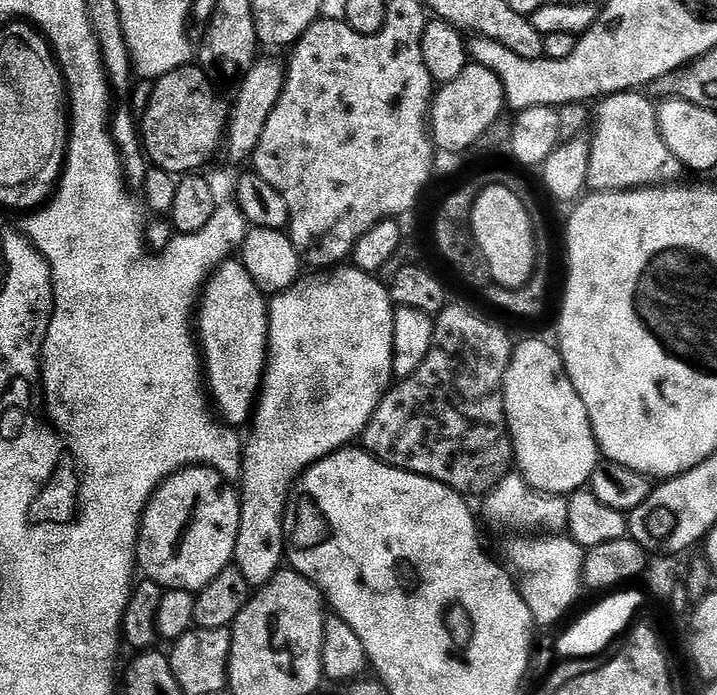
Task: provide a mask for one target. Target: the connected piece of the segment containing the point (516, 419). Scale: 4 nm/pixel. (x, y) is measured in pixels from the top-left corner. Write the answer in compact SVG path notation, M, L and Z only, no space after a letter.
M524 340L513 347L510 366L506 370L504 405L508 433L512 435L514 464L519 475L524 476L526 482L530 482L530 486L550 494L568 496L581 491L591 481L594 470L602 463L600 447L596 444L594 430L586 414L586 406L582 406L582 398L578 398L578 390L574 390L574 382L570 382L566 374L560 349L555 343Z

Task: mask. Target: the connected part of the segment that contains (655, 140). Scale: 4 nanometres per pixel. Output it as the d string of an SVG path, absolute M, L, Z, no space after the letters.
M639 91L620 92L616 96L606 96L594 108L594 126L596 133L590 136L590 170L588 171L588 188L592 190L631 190L660 186L671 181L678 170L677 160L667 149L659 133L656 121L655 103L648 101Z

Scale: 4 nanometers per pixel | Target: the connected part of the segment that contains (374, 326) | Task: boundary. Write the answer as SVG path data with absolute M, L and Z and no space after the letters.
M337 266L331 270L316 270L311 274L301 275L293 288L287 288L282 293L273 295L268 306L268 366L264 370L264 382L258 397L258 403L254 409L254 423L251 425L252 437L247 437L243 445L244 462L242 465L242 485L238 495L240 498L240 525L238 526L238 542L236 543L236 555L234 566L246 578L246 582L253 588L261 588L274 574L281 571L286 560L286 537L284 534L284 518L288 511L290 493L293 491L297 480L313 464L324 460L333 452L347 448L353 442L363 437L366 426L378 410L381 398L384 393L392 387L394 377L392 374L392 363L394 362L394 314L396 308L392 302L392 296L388 293L387 287L379 284L377 277L370 272L364 272L355 266Z

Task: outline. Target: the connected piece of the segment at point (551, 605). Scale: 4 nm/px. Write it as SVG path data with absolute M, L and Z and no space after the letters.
M516 534L509 542L504 552L506 564L519 577L520 593L526 606L530 606L532 623L537 629L558 623L575 606L582 593L585 555L585 549L567 534Z

